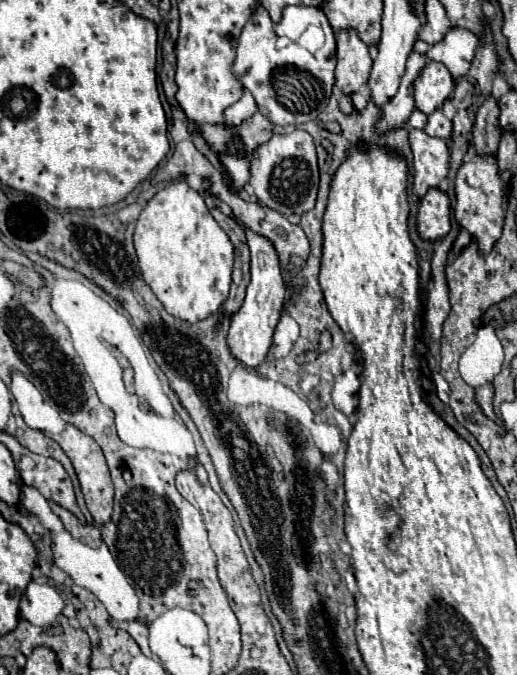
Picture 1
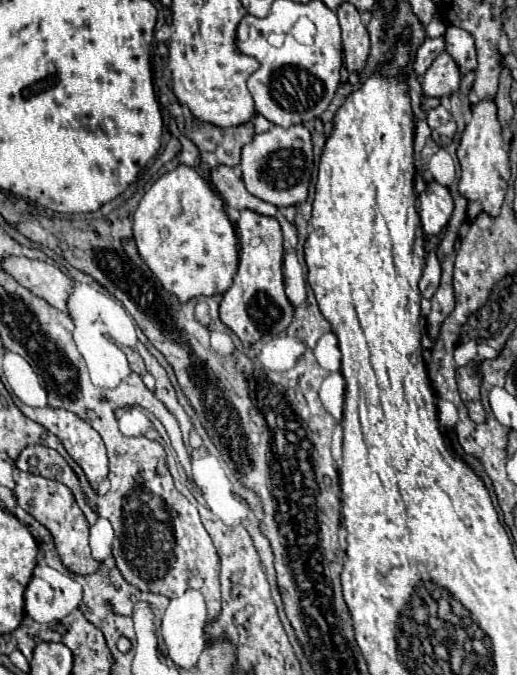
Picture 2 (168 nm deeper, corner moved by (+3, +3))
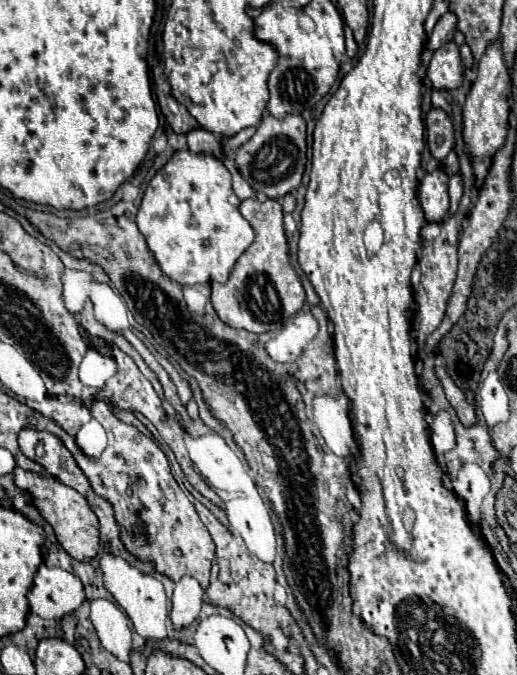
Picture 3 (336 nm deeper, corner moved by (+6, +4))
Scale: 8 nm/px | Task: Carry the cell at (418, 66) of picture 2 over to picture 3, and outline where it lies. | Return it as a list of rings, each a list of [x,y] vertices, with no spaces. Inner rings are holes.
[[[448,11],[446,15],[442,15],[440,21],[438,21],[438,23],[434,25],[434,29],[432,29],[432,35],[430,35],[430,39],[428,39],[428,45],[430,45],[432,49],[438,49],[440,45],[452,41],[452,39],[454,39],[454,31],[456,31],[456,23],[458,23],[458,19],[454,17],[452,11]]]

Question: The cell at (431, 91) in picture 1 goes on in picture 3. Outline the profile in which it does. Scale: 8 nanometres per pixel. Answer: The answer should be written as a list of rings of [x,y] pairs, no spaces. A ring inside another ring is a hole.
[[[448,41],[434,51],[428,65],[428,79],[434,89],[458,89],[462,85],[462,61],[460,51],[454,41]]]

